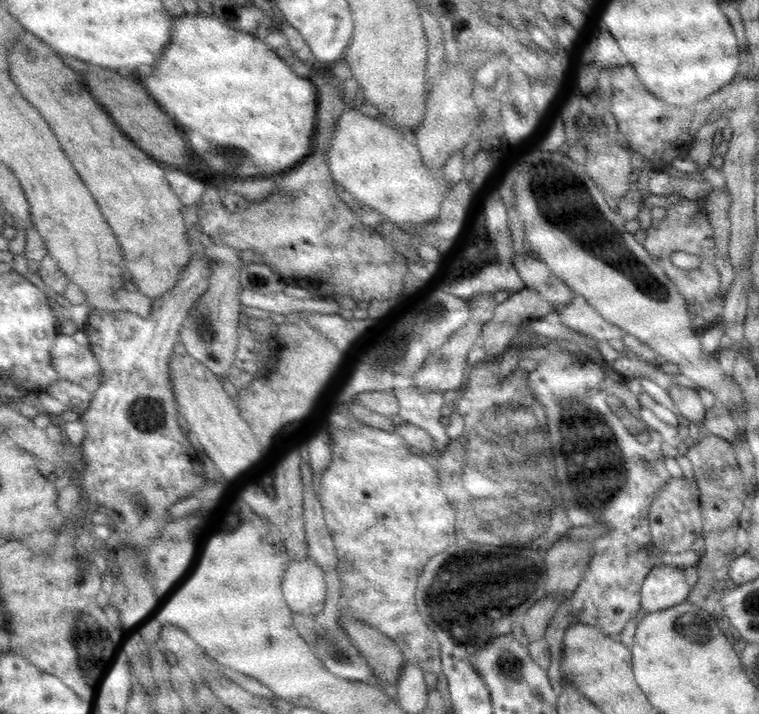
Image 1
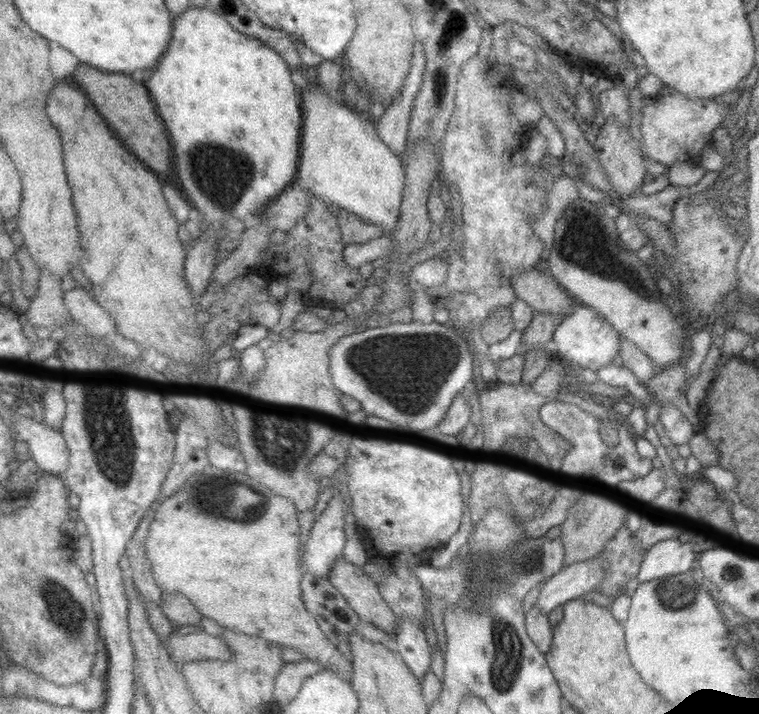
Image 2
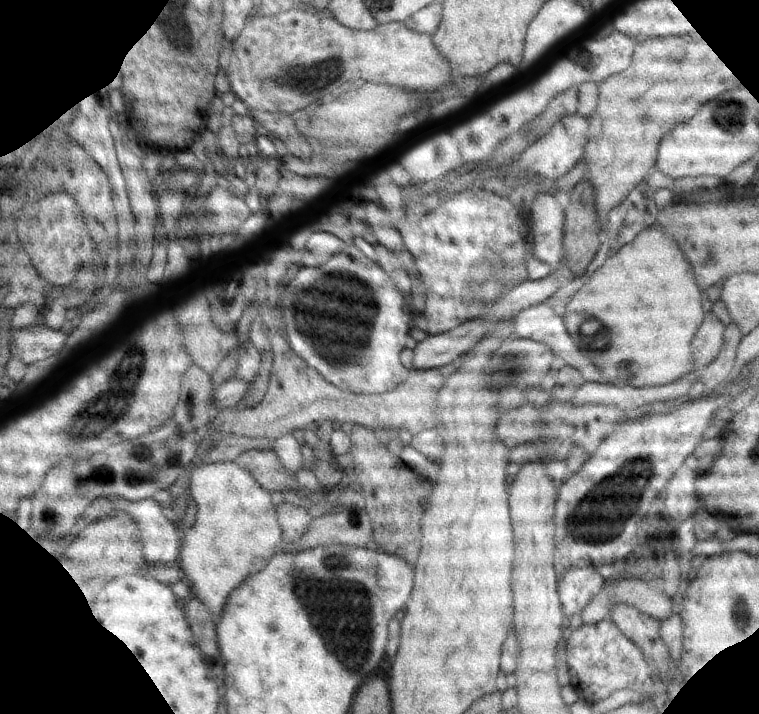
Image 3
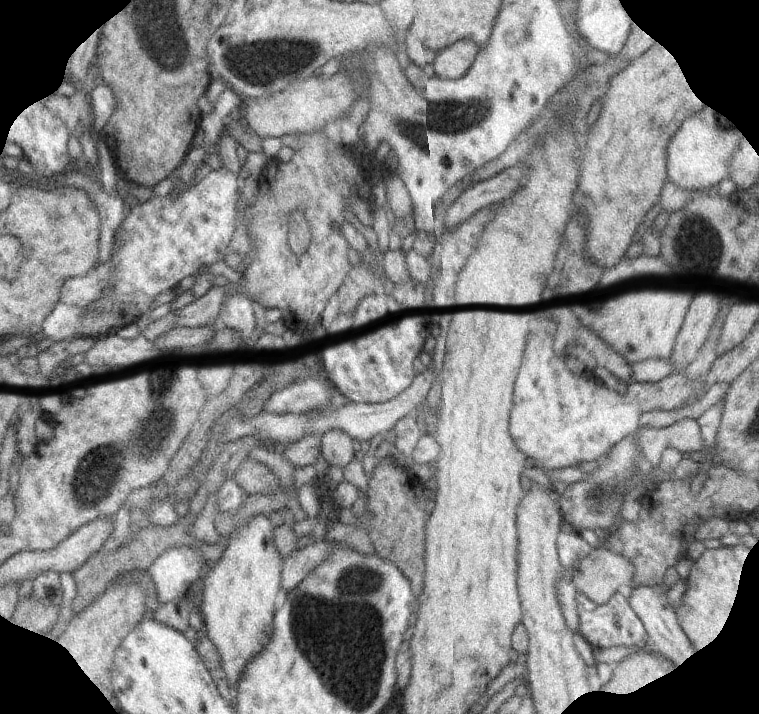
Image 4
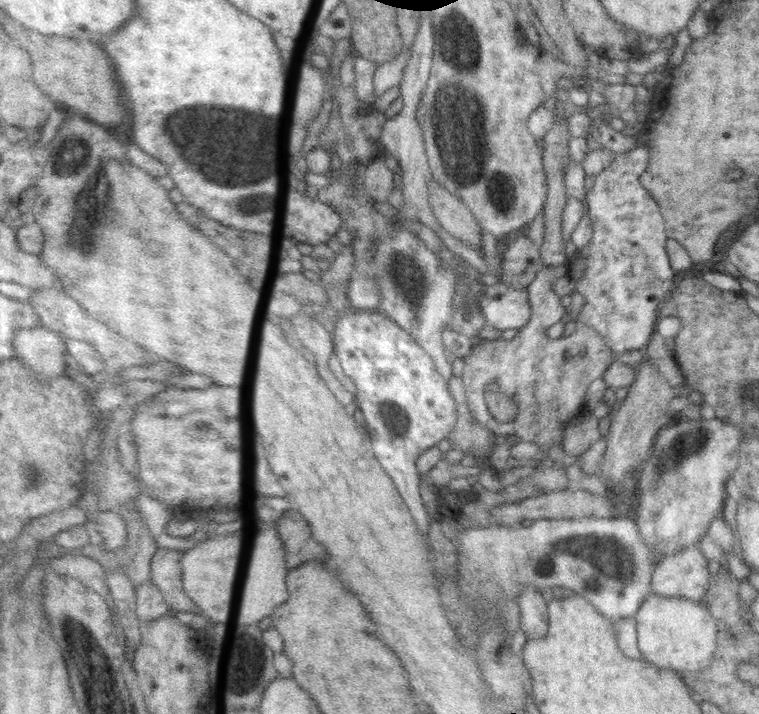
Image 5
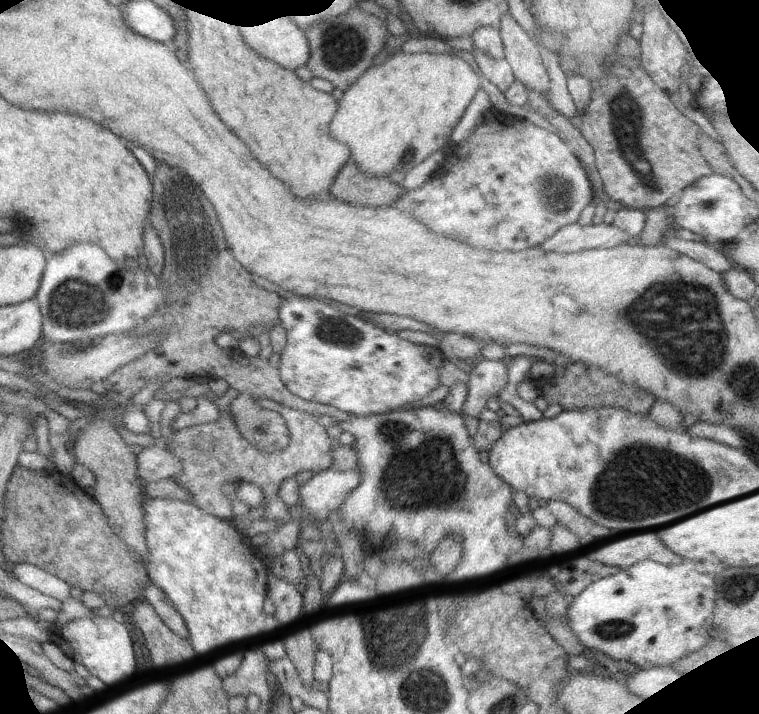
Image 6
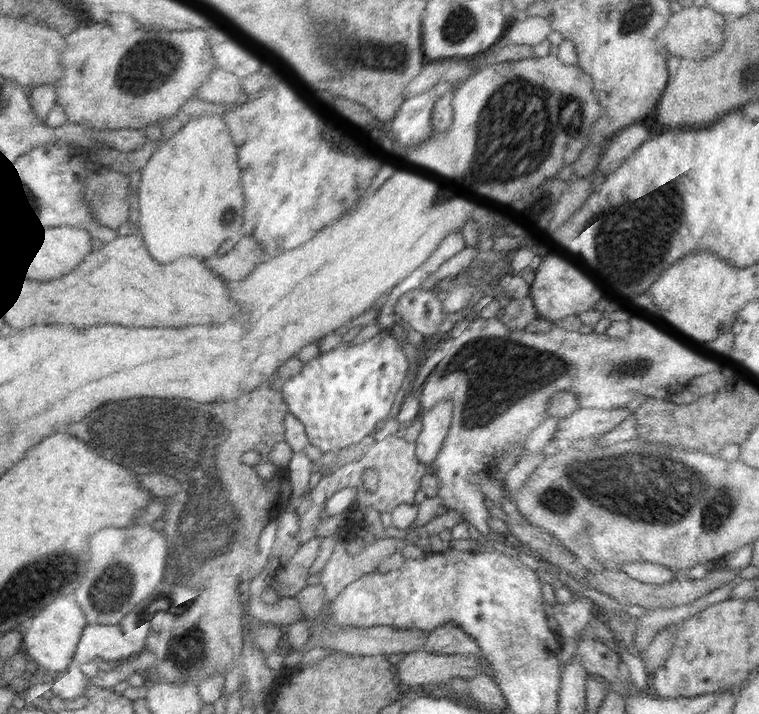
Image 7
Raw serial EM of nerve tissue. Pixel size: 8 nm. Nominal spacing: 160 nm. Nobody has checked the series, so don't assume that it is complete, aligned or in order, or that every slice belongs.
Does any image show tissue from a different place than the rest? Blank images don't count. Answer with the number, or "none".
none

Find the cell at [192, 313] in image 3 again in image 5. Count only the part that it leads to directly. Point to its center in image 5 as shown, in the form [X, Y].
[457, 221]

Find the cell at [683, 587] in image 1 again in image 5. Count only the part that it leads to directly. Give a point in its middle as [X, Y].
[686, 574]

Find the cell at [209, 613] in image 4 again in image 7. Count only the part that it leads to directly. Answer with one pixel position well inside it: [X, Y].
[701, 296]

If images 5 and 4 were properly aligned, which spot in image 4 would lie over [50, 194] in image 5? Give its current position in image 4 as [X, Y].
[484, 675]

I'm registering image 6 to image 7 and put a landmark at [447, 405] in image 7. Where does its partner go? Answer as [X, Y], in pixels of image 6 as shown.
[385, 457]

